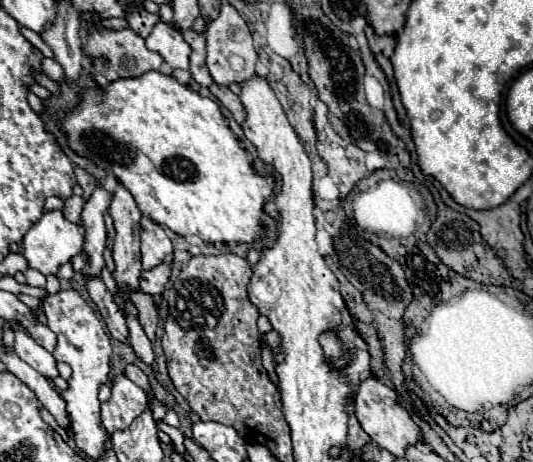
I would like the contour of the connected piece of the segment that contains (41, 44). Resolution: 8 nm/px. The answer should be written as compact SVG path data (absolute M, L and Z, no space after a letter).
M21 27L21 33L23 33L23 35L25 35L25 39L27 39L27 41L31 41L31 43L33 43L33 45L35 45L35 47L45 55L45 57L53 57L53 51L45 45L45 41L43 41L37 33L31 33L31 29L23 29L23 27Z

